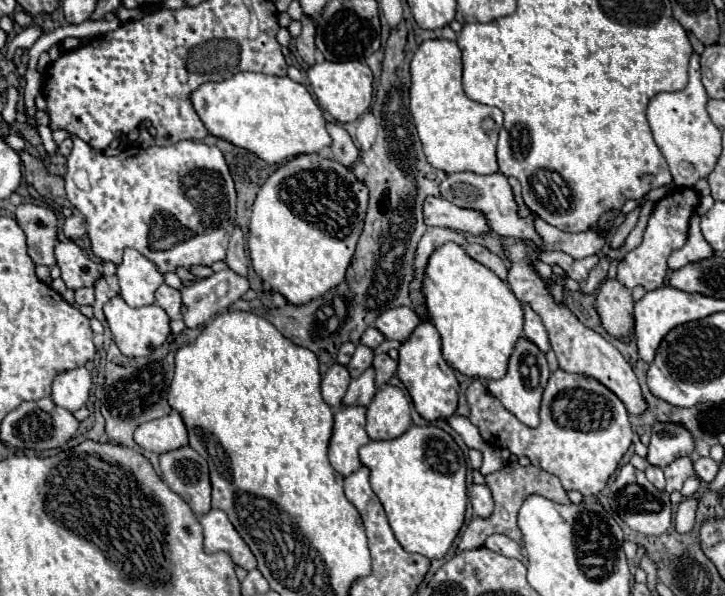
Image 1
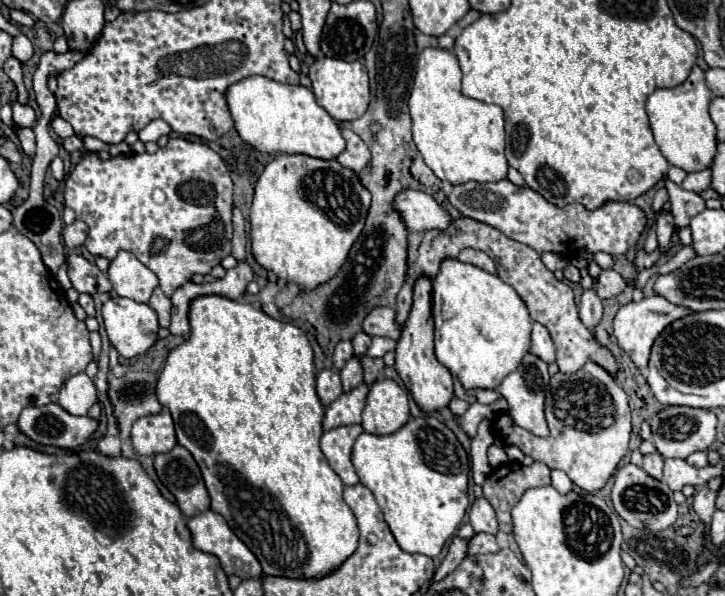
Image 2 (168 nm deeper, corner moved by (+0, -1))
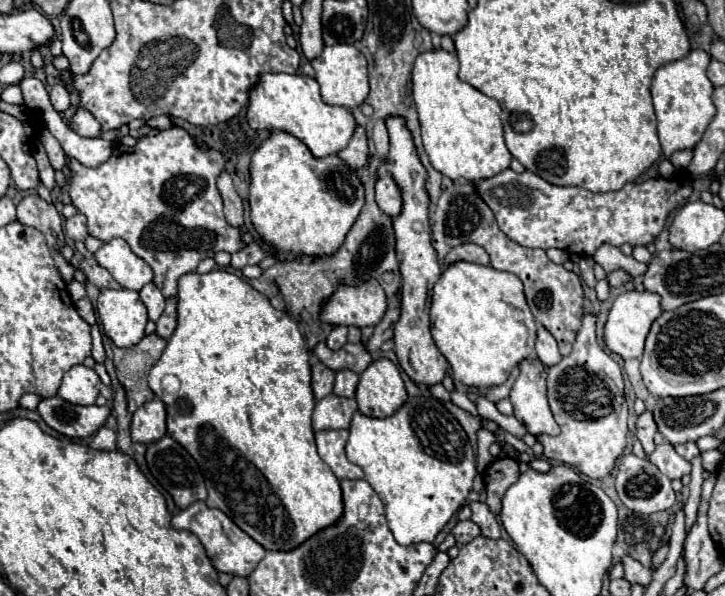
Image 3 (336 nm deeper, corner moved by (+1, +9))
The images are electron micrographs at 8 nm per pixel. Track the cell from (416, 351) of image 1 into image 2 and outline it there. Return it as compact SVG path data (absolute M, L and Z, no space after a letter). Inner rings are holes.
M420 278L414 286L414 304L408 320L402 326L402 336L396 344L396 372L402 378L404 386L410 390L414 402L426 414L438 412L448 408L450 400L454 398L452 388L452 374L444 368L434 354L434 318L432 318L432 304L430 304L432 284L428 278Z

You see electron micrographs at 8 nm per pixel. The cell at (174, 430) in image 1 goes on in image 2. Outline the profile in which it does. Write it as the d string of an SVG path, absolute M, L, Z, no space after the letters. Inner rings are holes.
M164 408L160 414L136 420L132 426L132 442L138 454L160 454L172 450L178 440L170 412Z

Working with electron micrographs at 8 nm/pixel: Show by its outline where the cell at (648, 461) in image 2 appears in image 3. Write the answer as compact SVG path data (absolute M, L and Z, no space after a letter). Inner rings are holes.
M645 410L641 416L637 416L637 432L635 432L635 436L641 440L647 456L655 450L655 444L653 444L655 432L657 432L657 424L653 420L653 412Z

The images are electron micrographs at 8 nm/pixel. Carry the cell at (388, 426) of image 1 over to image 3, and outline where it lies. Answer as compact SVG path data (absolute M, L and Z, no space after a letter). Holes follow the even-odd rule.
M389 358L373 360L359 376L355 400L367 416L391 416L407 400L399 368Z

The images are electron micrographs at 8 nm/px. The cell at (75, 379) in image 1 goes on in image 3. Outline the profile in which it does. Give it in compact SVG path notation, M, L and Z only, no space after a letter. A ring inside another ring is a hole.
M73 366L65 376L59 386L59 396L71 404L81 404L89 406L95 404L95 398L99 394L99 376L95 370L87 366Z

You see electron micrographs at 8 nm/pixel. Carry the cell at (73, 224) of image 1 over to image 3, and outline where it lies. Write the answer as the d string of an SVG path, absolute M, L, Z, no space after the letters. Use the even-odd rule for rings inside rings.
M75 214L73 218L65 220L65 234L71 240L85 240L87 238L87 220L83 214Z

